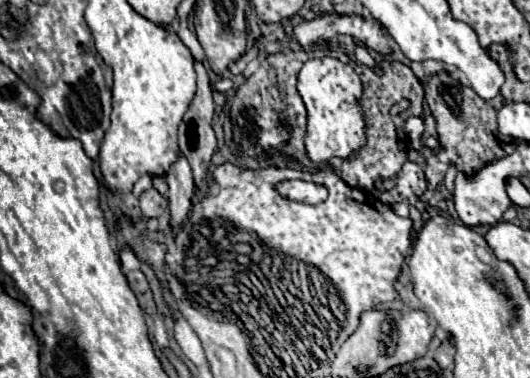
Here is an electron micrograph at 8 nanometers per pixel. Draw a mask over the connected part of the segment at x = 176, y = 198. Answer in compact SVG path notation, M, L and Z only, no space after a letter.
M179 154L179 160L171 164L171 170L167 172L167 184L169 184L169 210L171 210L171 226L179 226L189 210L191 210L191 196L193 196L193 174L187 158Z

